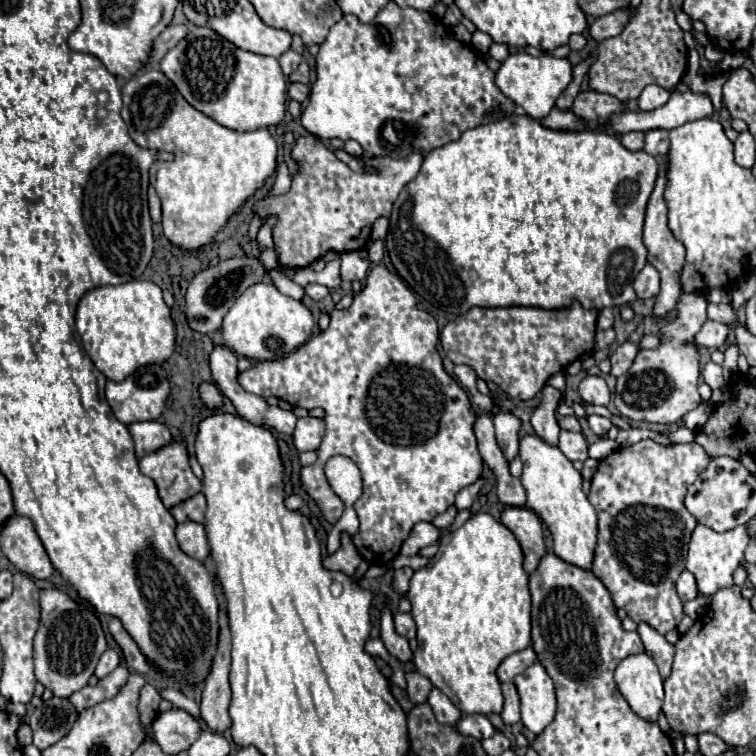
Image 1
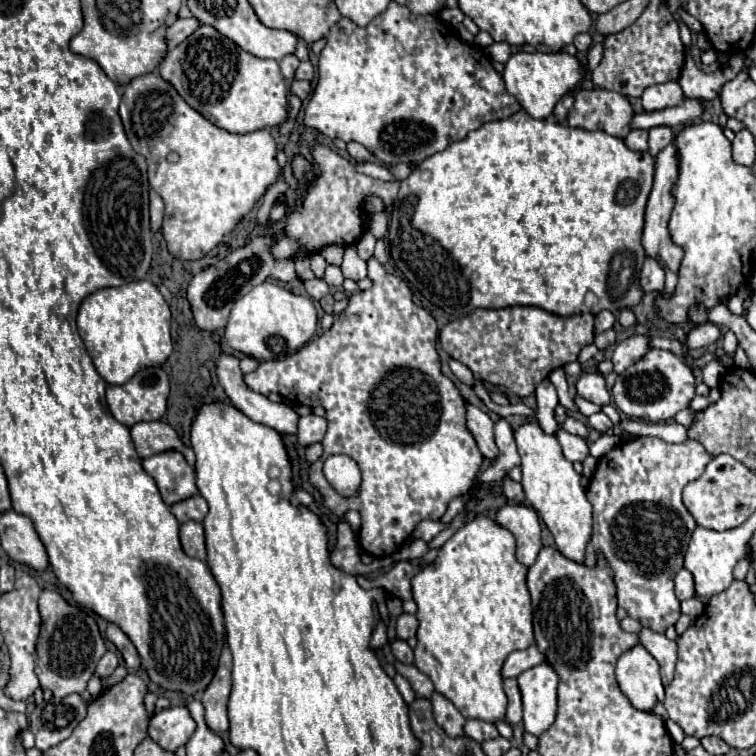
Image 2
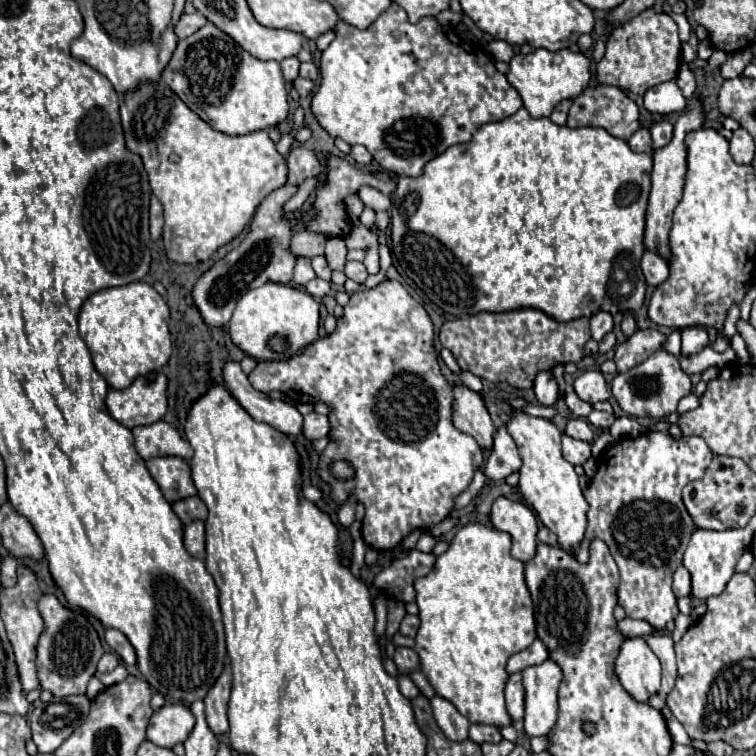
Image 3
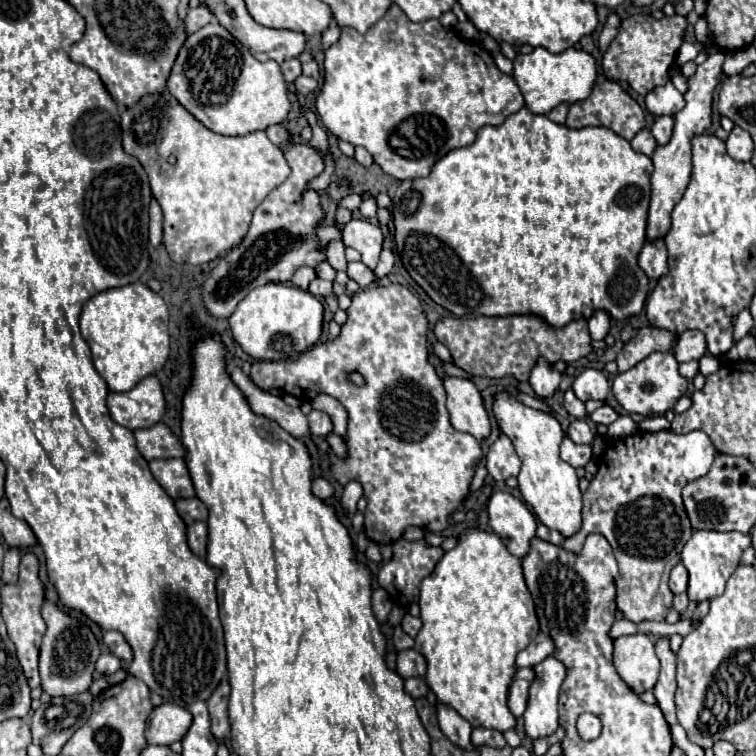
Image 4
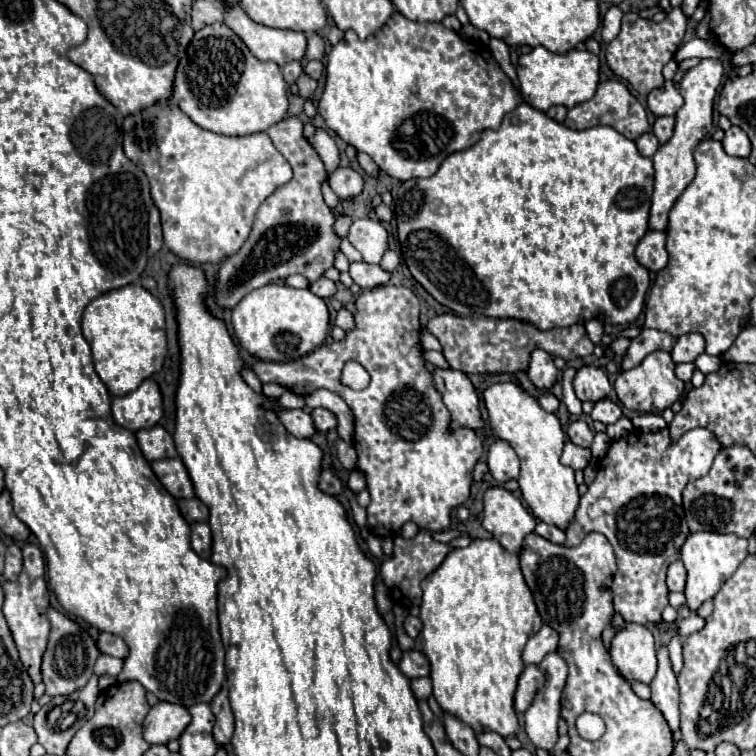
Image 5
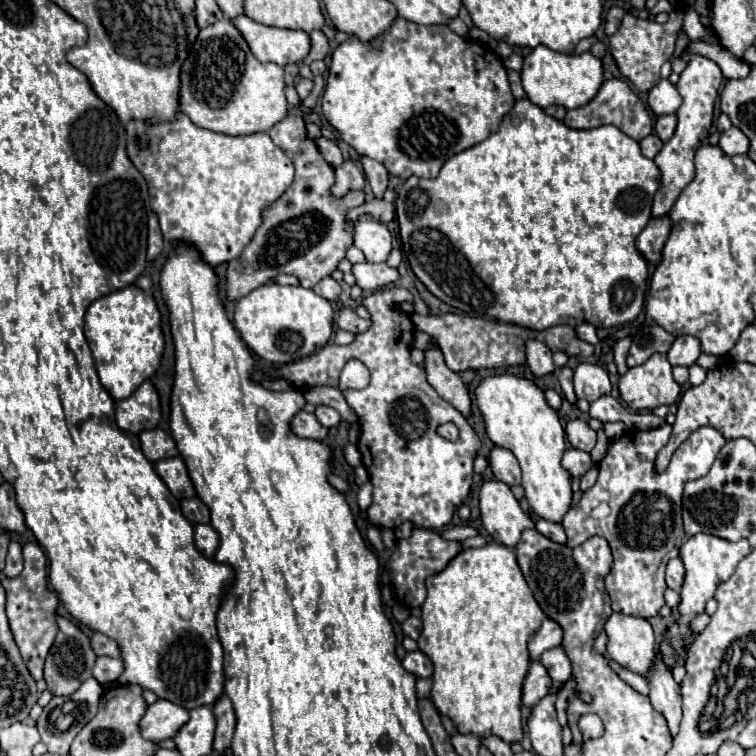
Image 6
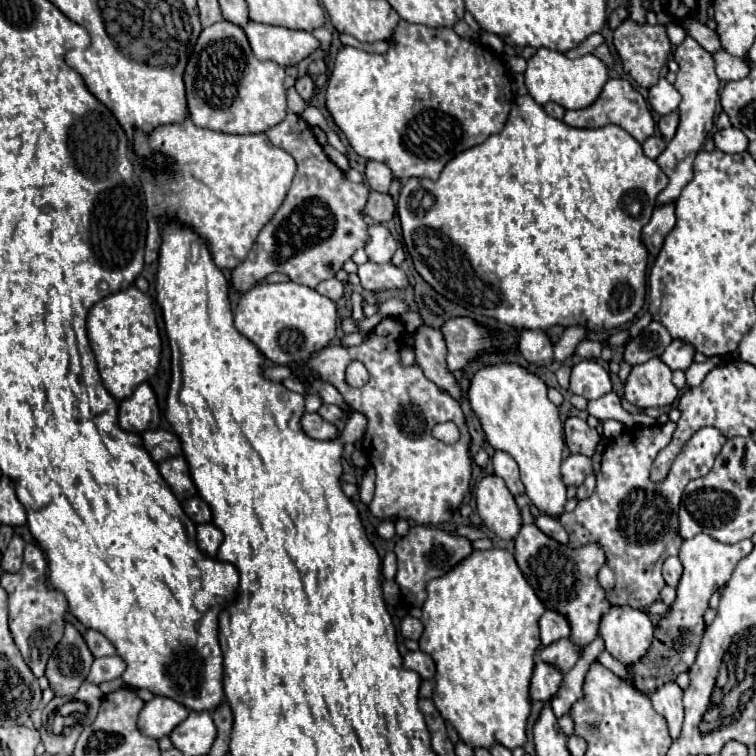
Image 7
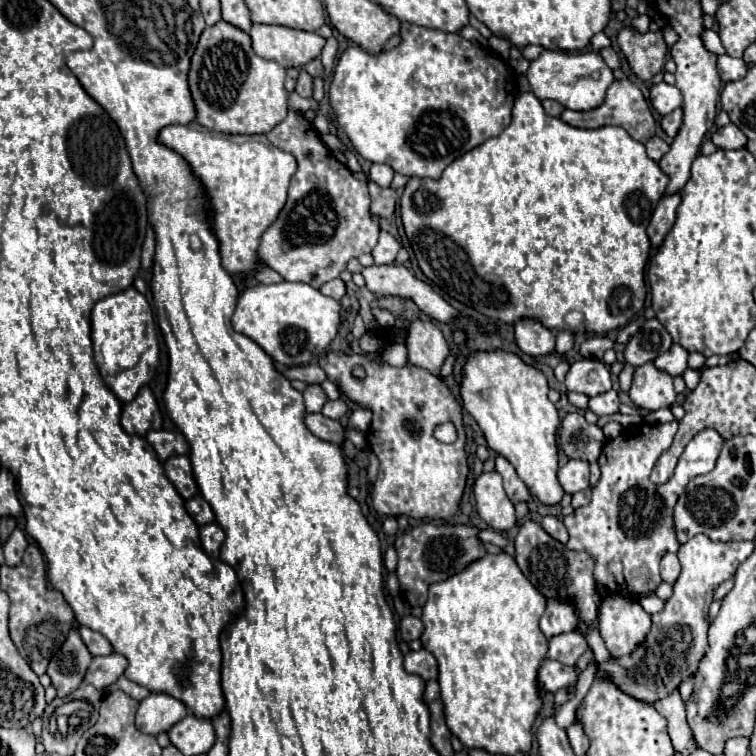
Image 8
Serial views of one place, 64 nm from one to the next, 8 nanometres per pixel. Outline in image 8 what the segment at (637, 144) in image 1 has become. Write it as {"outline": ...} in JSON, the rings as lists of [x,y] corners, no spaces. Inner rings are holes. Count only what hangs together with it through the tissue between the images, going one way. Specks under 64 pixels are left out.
{"outline":[[[652,136],[648,142],[646,142],[646,154],[652,158],[652,160],[660,160],[666,152],[668,152],[668,144],[662,140],[662,138],[658,138],[658,136]]]}

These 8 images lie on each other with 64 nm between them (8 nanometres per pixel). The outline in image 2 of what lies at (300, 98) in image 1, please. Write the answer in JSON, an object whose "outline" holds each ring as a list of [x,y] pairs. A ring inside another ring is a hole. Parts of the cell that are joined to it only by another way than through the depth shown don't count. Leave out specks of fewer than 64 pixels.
{"outline":[[[294,80],[290,86],[290,92],[296,94],[300,100],[306,100],[310,96],[310,82],[304,80]]]}

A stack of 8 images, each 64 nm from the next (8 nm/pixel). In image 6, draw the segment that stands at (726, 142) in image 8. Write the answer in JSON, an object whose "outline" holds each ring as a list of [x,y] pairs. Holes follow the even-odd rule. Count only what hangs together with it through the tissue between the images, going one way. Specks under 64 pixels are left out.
{"outline":[[[732,126],[732,128],[726,130],[726,132],[722,132],[718,144],[720,144],[720,148],[722,148],[728,156],[746,154],[746,152],[748,152],[748,146],[750,146],[746,134],[744,134],[740,128],[736,128],[736,126]]]}

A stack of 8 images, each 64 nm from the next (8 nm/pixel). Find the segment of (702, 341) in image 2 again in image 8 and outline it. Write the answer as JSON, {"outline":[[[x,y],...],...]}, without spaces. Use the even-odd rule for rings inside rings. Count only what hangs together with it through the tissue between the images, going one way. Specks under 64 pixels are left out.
{"outline":[[[672,344],[670,350],[666,350],[654,360],[654,364],[656,368],[666,370],[670,376],[684,374],[684,370],[688,368],[688,350],[684,350],[680,344]]]}

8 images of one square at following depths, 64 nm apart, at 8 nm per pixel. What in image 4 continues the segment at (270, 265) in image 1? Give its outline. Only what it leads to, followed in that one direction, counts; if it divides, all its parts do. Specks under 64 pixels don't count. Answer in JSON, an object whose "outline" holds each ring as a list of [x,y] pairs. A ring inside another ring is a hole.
{"outline":[[[322,224],[314,230],[316,238],[318,238],[318,248],[322,248],[324,244],[328,244],[330,240],[340,240],[342,238],[342,226],[340,224]]]}

